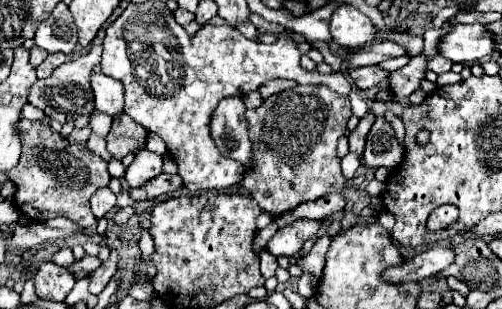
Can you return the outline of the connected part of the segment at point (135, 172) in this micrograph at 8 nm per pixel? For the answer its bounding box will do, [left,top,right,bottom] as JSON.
[125,148,163,188]

